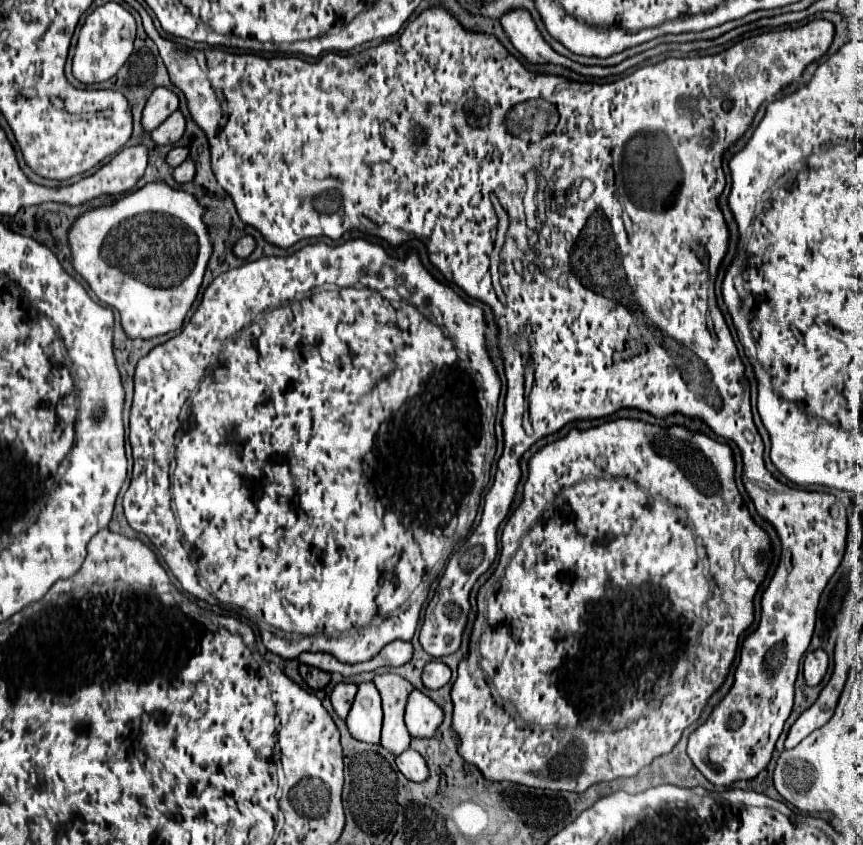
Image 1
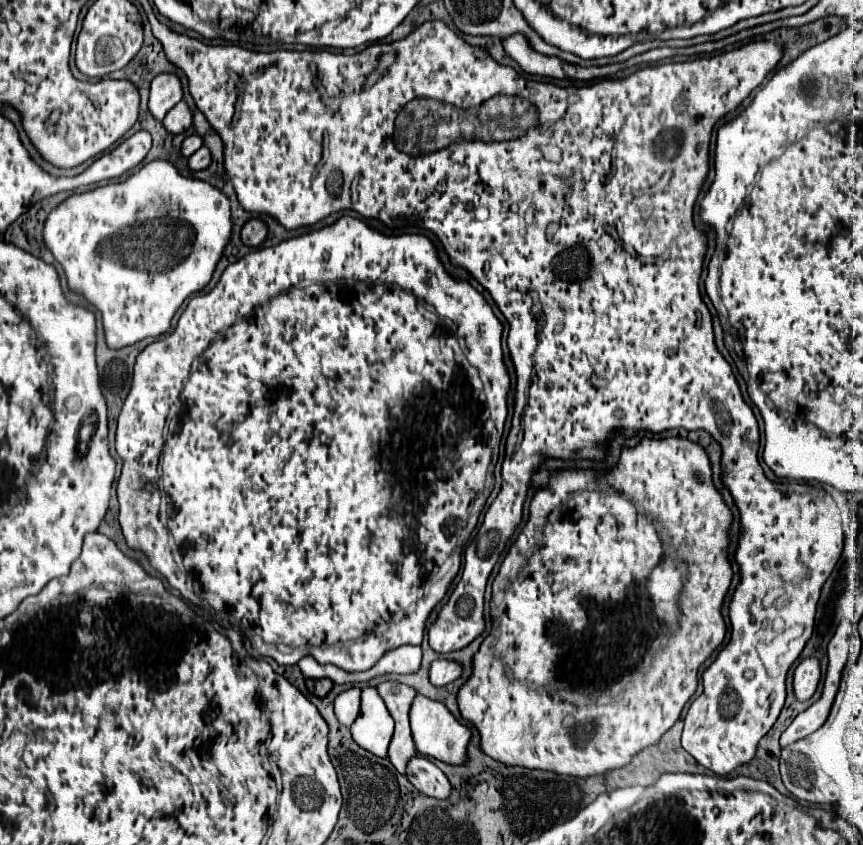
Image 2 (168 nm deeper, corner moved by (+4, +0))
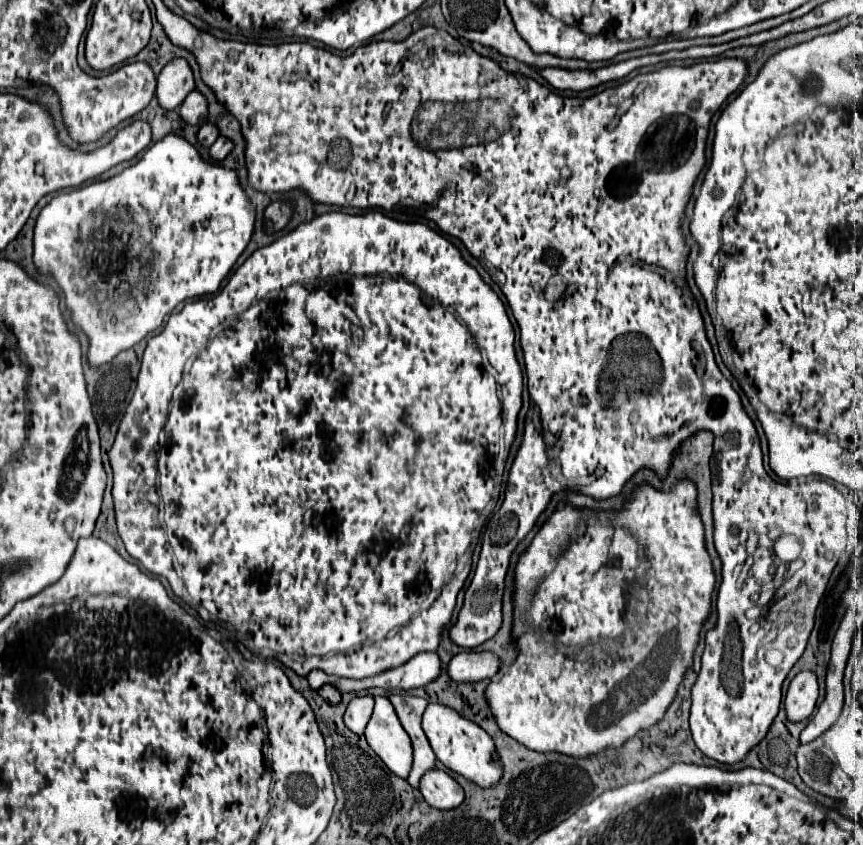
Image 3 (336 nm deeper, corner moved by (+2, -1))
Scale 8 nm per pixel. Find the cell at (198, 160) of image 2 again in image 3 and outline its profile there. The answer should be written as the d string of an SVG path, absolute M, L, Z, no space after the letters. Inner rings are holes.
M220 136L220 138L210 146L210 158L220 162L220 160L224 160L224 158L228 156L230 150L232 150L232 142L230 142L228 138L222 138L222 136Z

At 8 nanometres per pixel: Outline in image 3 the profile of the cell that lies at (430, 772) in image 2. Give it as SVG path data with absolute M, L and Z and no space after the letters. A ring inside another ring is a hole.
M432 768L422 776L420 792L430 806L440 810L456 808L464 800L462 786L448 772L438 768Z

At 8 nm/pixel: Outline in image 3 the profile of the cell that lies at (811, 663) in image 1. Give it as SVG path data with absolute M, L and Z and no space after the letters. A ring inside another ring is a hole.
M804 670L796 674L790 682L788 694L786 694L786 714L792 722L806 720L818 700L818 678L812 670Z

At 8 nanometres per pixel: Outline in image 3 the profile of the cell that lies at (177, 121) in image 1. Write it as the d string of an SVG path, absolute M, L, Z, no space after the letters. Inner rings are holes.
M196 90L190 92L188 98L182 102L182 106L178 108L178 114L186 124L198 124L198 126L204 124L206 122L206 114L208 114L206 98Z

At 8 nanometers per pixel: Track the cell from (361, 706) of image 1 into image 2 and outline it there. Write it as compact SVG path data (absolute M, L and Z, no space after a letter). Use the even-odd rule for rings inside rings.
M374 687L362 689L362 711L350 731L362 749L388 759L386 753L394 735L394 719Z

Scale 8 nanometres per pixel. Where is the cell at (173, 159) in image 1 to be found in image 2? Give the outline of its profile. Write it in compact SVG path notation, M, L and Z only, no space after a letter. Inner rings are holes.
M190 135L190 137L186 137L184 143L182 143L182 155L184 155L184 157L190 157L190 155L196 153L200 147L202 147L202 137L200 137L200 135Z

